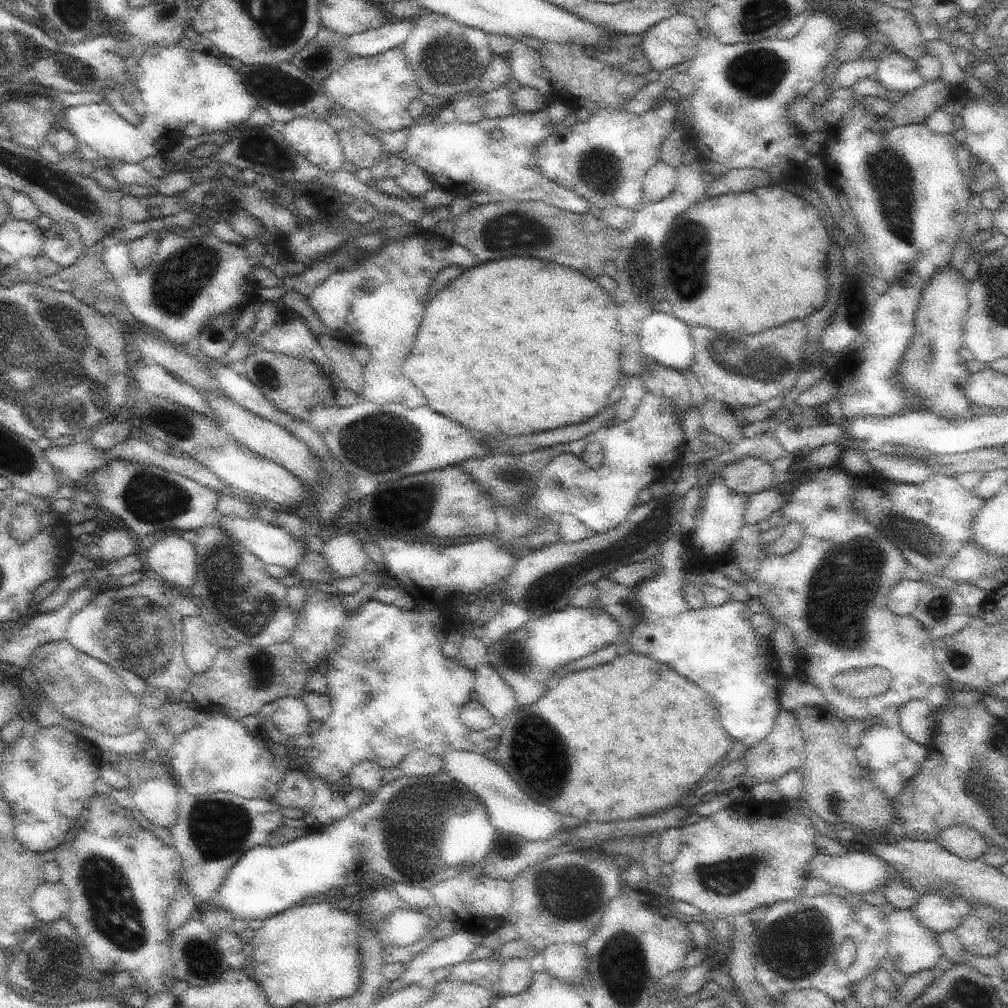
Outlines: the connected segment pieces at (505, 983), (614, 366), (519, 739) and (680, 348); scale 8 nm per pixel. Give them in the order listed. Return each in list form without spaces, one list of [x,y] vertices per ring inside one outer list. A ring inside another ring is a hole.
[[[529,957],[508,959],[502,965],[500,995],[522,994],[532,984],[533,978]]]
[[[521,256],[506,257],[487,263],[477,262],[456,280],[439,290],[434,300],[428,303],[415,340],[416,344],[413,344],[407,356],[403,373],[424,393],[436,412],[452,418],[479,435],[482,434],[486,438],[534,435],[587,421],[607,407],[614,388],[625,381],[620,362],[620,328],[614,300],[606,294],[606,290],[598,281],[590,280],[574,268],[536,257]]]
[[[629,651],[625,655],[618,655],[612,662],[583,671],[574,671],[560,677],[558,682],[553,683],[552,688],[548,688],[535,703],[529,704],[526,708],[514,710],[510,714],[510,722],[506,724],[506,728],[502,732],[502,740],[498,746],[498,762],[506,768],[506,772],[510,772],[510,776],[518,782],[518,786],[532,800],[548,806],[562,817],[570,814],[570,816],[583,820],[584,823],[607,823],[622,819],[633,821],[677,807],[696,786],[707,780],[709,775],[726,761],[728,752],[732,750],[732,744],[734,742],[732,742],[730,734],[724,730],[718,710],[714,706],[714,700],[710,700],[708,692],[704,692],[692,680],[674,672],[670,665]]]
[[[660,311],[647,316],[641,326],[641,349],[654,363],[681,373],[692,371],[695,344],[691,326]]]

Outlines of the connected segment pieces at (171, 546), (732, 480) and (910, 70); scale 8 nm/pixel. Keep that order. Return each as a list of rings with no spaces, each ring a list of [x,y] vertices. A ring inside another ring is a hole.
[[[168,531],[160,534],[147,552],[148,567],[176,588],[191,589],[198,572],[198,557],[191,536]]]
[[[742,457],[721,471],[726,486],[734,492],[753,496],[774,486],[774,467],[758,457]]]
[[[887,47],[884,54],[876,59],[876,64],[875,76],[888,90],[897,90],[903,93],[914,92],[928,82],[927,78],[924,78],[919,71],[915,57],[906,57],[891,47]]]

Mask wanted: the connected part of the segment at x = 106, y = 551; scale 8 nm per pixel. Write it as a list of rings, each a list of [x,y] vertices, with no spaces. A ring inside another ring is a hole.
[[[127,530],[99,532],[96,539],[101,548],[101,558],[106,563],[120,560],[140,551],[139,544],[134,541]]]

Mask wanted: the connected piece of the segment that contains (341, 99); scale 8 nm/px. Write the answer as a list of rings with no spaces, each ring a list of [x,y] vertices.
[[[403,45],[369,57],[352,57],[320,84],[326,94],[343,108],[354,110],[381,133],[411,129],[416,123],[408,113],[408,106],[414,98],[423,93],[423,90],[403,51]]]

